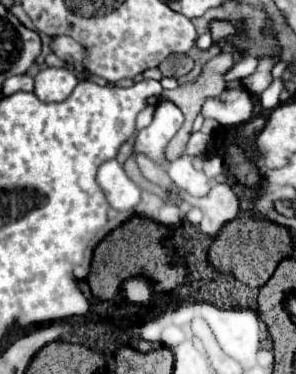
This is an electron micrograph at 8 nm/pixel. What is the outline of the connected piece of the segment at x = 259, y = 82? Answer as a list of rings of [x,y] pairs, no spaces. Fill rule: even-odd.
[[[261,59],[257,71],[255,71],[253,75],[249,75],[249,77],[243,79],[245,89],[247,89],[251,95],[259,97],[259,95],[271,85],[271,81],[273,81],[273,77],[271,77],[271,67],[273,67],[273,63],[275,63],[273,59]]]

